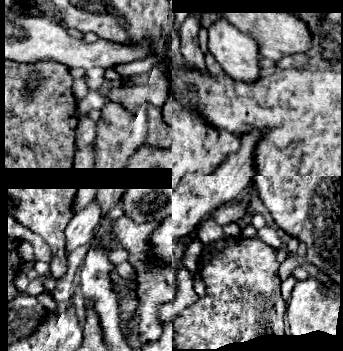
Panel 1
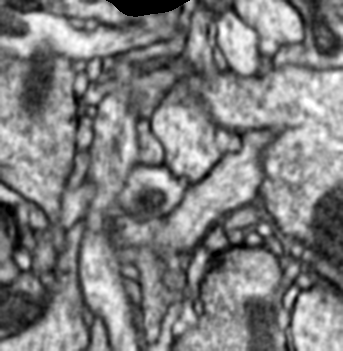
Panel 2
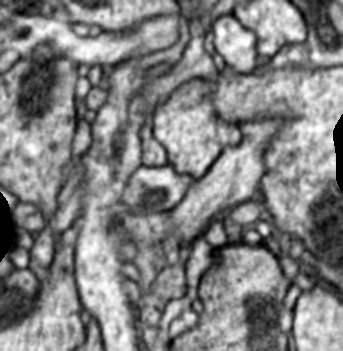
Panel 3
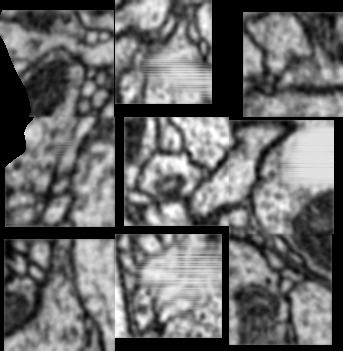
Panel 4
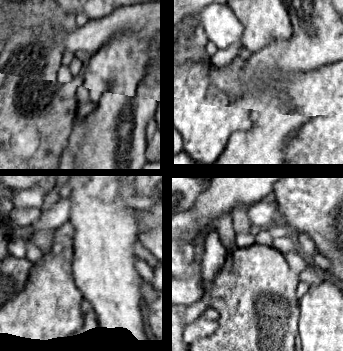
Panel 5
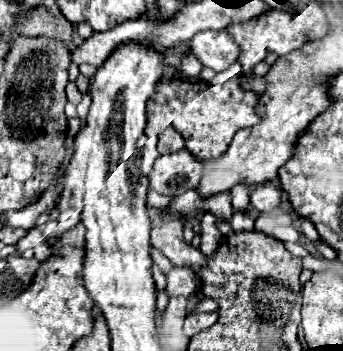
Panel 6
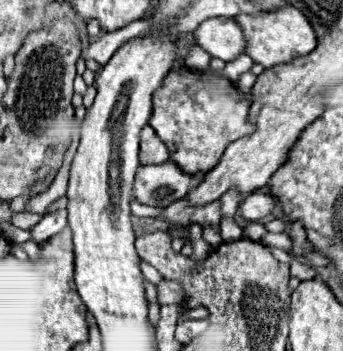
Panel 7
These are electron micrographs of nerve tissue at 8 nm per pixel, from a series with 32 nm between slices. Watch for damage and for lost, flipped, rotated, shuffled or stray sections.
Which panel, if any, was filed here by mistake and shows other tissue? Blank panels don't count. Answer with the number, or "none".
none

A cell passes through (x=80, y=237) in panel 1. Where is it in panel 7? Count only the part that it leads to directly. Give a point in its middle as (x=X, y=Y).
(x=52, y=224)

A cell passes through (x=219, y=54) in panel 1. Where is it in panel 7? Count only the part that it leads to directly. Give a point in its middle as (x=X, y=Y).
(x=221, y=38)

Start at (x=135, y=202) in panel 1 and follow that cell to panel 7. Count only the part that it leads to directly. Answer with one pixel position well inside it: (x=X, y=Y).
(x=159, y=186)

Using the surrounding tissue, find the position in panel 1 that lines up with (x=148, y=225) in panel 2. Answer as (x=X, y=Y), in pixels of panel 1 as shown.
(x=152, y=224)

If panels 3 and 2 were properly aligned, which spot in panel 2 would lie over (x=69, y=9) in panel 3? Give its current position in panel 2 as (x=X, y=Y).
(x=67, y=3)

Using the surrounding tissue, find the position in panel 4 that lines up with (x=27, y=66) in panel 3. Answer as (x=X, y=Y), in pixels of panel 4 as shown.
(x=33, y=75)

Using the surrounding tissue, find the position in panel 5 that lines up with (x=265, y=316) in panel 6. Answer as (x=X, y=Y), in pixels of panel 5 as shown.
(x=264, y=327)

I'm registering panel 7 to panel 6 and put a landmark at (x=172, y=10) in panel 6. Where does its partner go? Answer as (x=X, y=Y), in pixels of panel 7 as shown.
(x=179, y=2)

